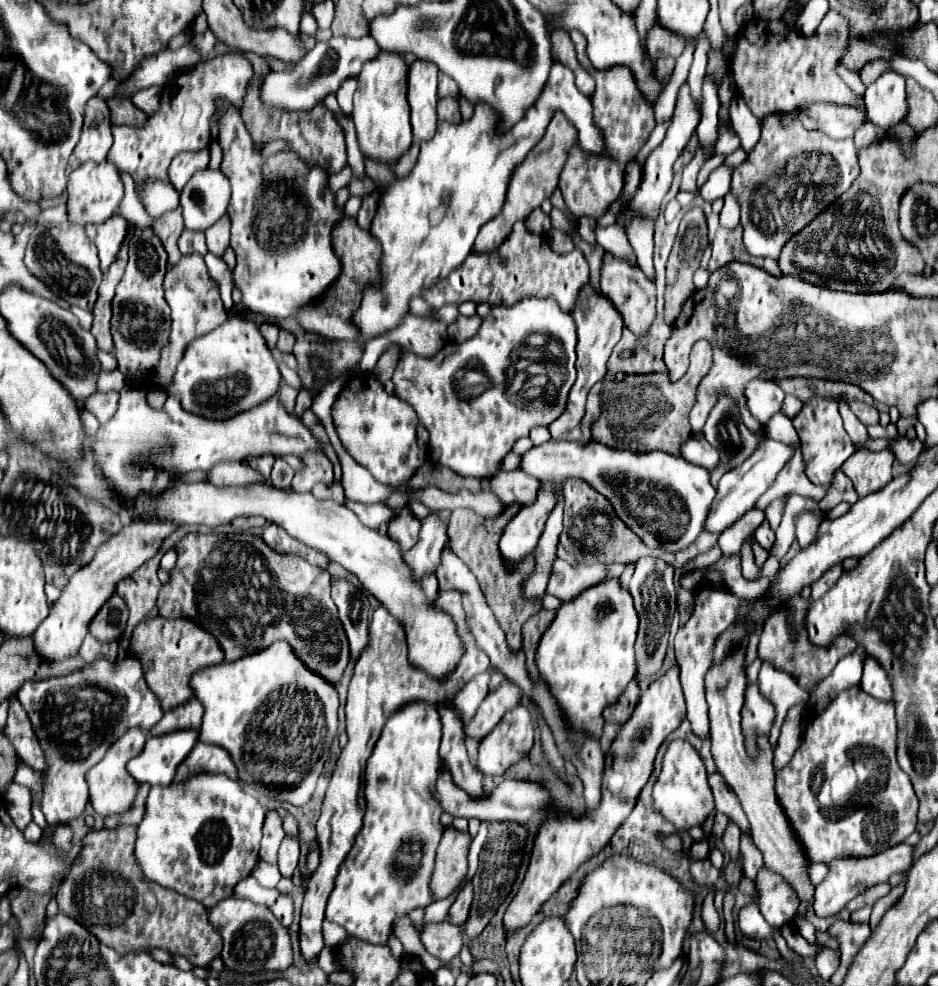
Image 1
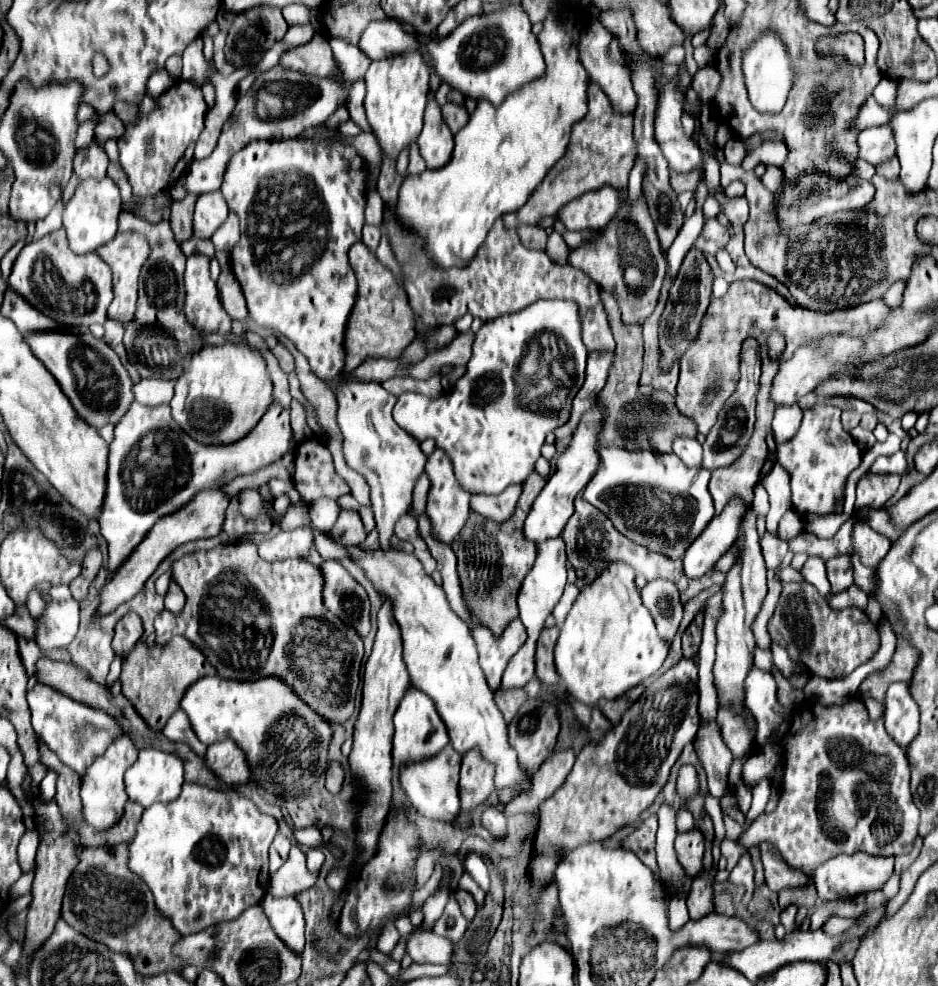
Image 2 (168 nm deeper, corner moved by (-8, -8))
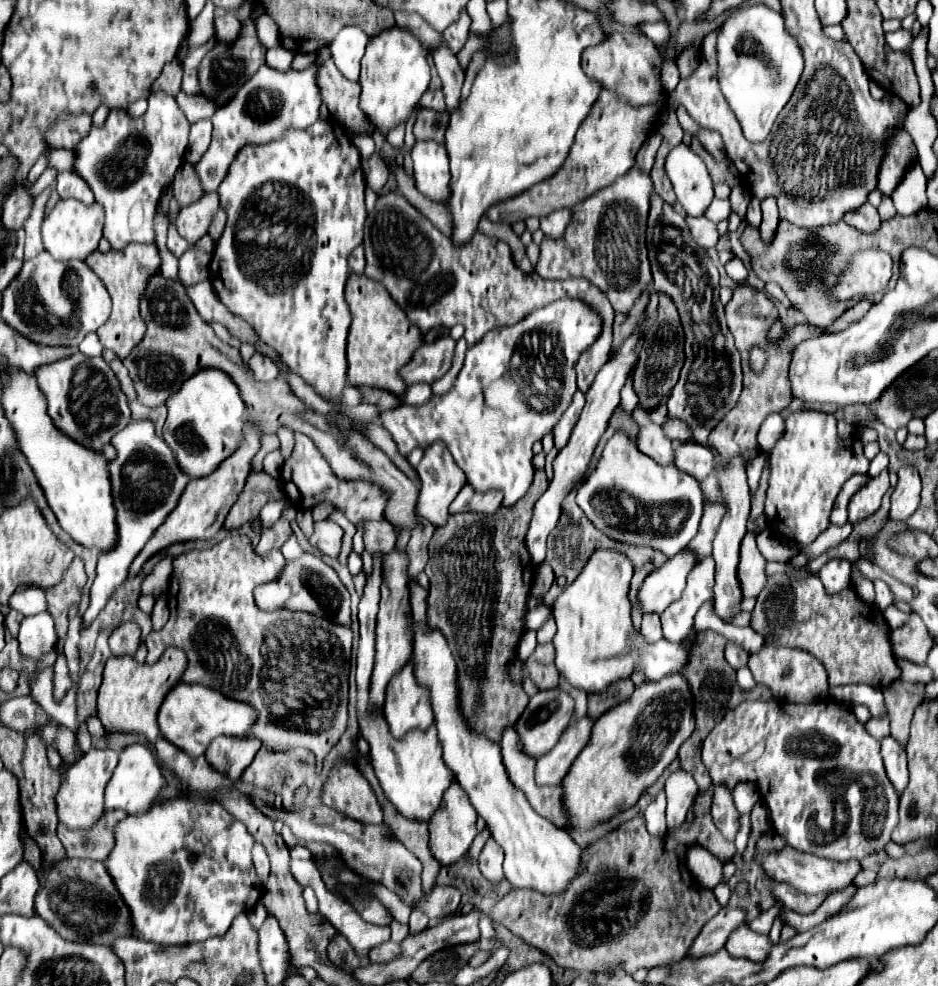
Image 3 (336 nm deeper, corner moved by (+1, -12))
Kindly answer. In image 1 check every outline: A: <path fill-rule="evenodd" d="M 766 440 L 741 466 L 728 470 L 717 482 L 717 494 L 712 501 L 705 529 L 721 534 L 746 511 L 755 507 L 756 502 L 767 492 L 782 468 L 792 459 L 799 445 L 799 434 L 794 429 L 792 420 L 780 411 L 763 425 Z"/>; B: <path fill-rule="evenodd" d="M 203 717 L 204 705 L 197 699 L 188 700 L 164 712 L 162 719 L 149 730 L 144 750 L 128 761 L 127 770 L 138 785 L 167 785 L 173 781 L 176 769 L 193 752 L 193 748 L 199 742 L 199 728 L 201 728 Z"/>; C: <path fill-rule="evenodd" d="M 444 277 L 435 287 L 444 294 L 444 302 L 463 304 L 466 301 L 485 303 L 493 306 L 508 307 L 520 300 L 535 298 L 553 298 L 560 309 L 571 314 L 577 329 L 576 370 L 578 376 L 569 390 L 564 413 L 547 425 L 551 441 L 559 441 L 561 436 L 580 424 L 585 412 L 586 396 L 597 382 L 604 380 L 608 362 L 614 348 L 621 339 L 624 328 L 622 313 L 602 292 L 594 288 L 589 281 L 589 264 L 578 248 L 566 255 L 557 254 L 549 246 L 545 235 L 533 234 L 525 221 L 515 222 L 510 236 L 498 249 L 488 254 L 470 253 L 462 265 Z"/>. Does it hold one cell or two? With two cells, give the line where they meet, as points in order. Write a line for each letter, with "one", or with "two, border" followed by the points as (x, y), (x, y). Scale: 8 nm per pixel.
A: two, border (766, 440), (789, 442), (797, 446)
B: two, border (198, 731), (195, 728), (179, 728), (163, 734), (149, 735)
C: two, border (589, 281), (577, 290), (570, 313)

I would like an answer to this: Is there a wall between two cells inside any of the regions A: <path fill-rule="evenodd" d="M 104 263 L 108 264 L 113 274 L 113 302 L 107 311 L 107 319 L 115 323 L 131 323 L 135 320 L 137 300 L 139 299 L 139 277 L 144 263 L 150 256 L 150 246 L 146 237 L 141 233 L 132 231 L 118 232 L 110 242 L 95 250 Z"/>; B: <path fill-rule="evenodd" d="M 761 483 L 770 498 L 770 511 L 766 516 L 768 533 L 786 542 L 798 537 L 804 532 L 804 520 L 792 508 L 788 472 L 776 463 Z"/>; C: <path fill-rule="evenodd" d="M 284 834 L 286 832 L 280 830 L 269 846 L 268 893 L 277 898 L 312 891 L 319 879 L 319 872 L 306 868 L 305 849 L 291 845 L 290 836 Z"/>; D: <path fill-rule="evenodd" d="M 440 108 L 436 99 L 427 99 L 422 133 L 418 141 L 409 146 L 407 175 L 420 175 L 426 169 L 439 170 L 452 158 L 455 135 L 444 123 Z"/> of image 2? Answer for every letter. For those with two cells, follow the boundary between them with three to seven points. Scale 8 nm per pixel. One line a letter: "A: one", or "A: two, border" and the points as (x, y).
A: one
B: two, border (791, 508), (780, 518), (777, 524), (777, 536)
C: two, border (291, 845), (283, 864), (276, 871), (269, 873)
D: two, border (417, 142), (419, 154), (427, 168)

